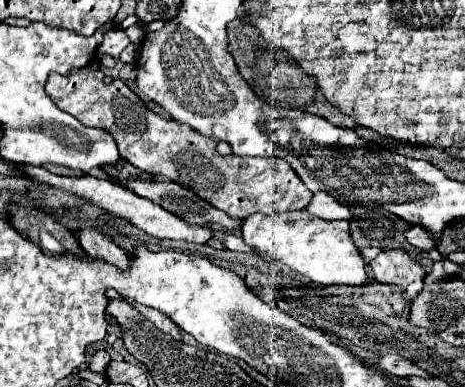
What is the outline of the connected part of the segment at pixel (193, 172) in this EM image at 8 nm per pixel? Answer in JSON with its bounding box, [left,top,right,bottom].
[45,66,313,220]

